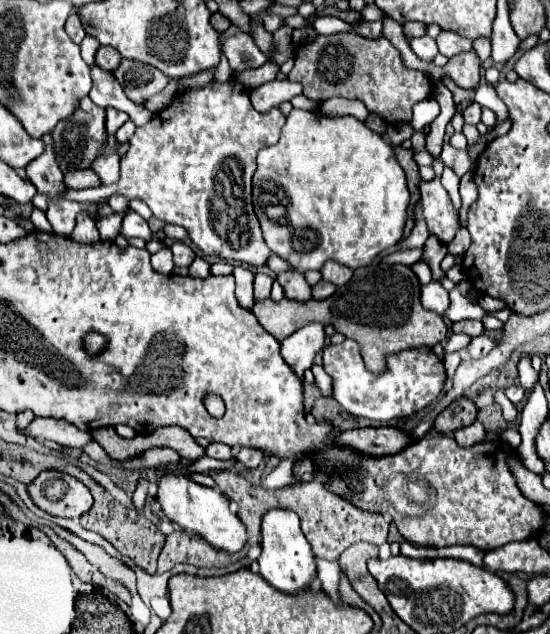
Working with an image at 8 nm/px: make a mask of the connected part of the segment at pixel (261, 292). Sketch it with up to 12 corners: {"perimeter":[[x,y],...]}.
{"perimeter":[[254,276],[254,300],[270,298],[272,278]]}

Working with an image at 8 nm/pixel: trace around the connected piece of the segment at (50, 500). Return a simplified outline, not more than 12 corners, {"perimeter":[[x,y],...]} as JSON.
{"perimeter":[[42,472],[26,488],[52,516],[80,518],[90,490],[72,476]]}

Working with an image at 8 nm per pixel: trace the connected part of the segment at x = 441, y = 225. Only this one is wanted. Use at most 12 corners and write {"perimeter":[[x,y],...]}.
{"perimeter":[[440,176],[420,182],[422,218],[442,244],[458,230],[458,212]]}

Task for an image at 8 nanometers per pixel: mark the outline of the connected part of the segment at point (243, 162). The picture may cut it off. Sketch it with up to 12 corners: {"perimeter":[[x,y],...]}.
{"perimeter":[[238,82],[188,88],[138,126],[120,180],[208,256],[264,266],[256,154],[286,116]]}

